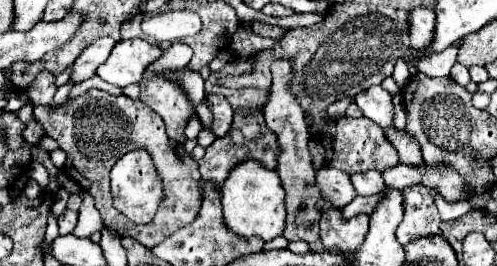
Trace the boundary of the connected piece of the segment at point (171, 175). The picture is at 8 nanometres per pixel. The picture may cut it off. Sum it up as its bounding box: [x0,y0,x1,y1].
[33,89,201,249]

